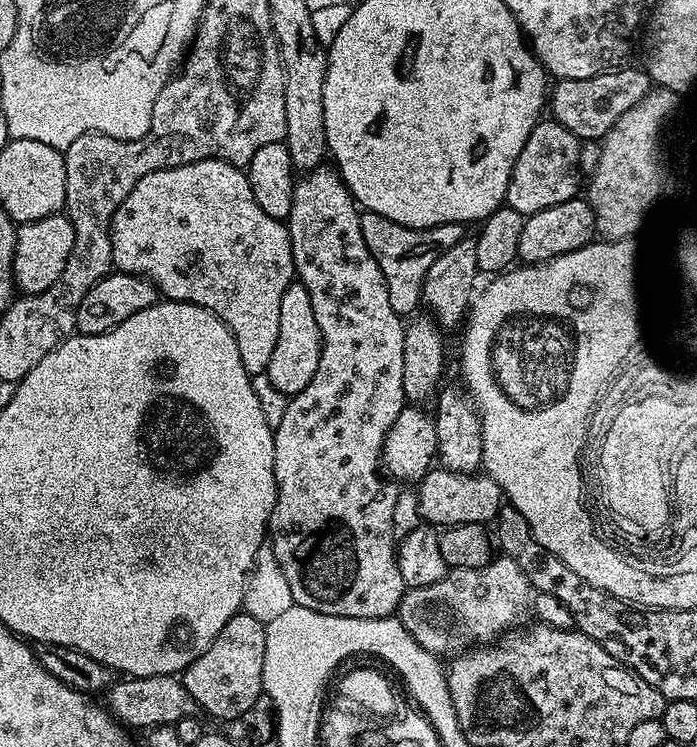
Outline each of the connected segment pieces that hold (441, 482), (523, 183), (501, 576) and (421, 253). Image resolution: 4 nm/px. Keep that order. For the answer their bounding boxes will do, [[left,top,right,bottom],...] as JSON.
[[415,466,502,529],[504,122,576,216],[398,554,532,658],[360,211,466,318]]

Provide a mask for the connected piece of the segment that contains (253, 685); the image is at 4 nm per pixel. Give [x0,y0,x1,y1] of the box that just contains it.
[182,611,266,720]

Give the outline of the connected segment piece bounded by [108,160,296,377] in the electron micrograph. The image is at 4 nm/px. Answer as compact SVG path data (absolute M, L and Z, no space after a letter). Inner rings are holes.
M195 160L192 164L154 170L146 174L146 178L139 180L134 190L130 190L130 194L122 202L122 206L118 206L118 210L112 216L112 227L108 233L112 247L112 263L119 271L144 277L154 285L161 297L197 304L213 312L228 327L230 334L234 334L234 342L238 342L238 354L242 357L242 366L246 366L248 375L253 377L267 373L270 354L274 354L274 346L278 342L278 313L282 294L286 294L286 290L294 283L296 267L287 227L281 221L270 218L270 214L266 214L266 210L262 210L262 206L254 202L254 190L250 190L248 174L243 167L228 164L225 160Z

